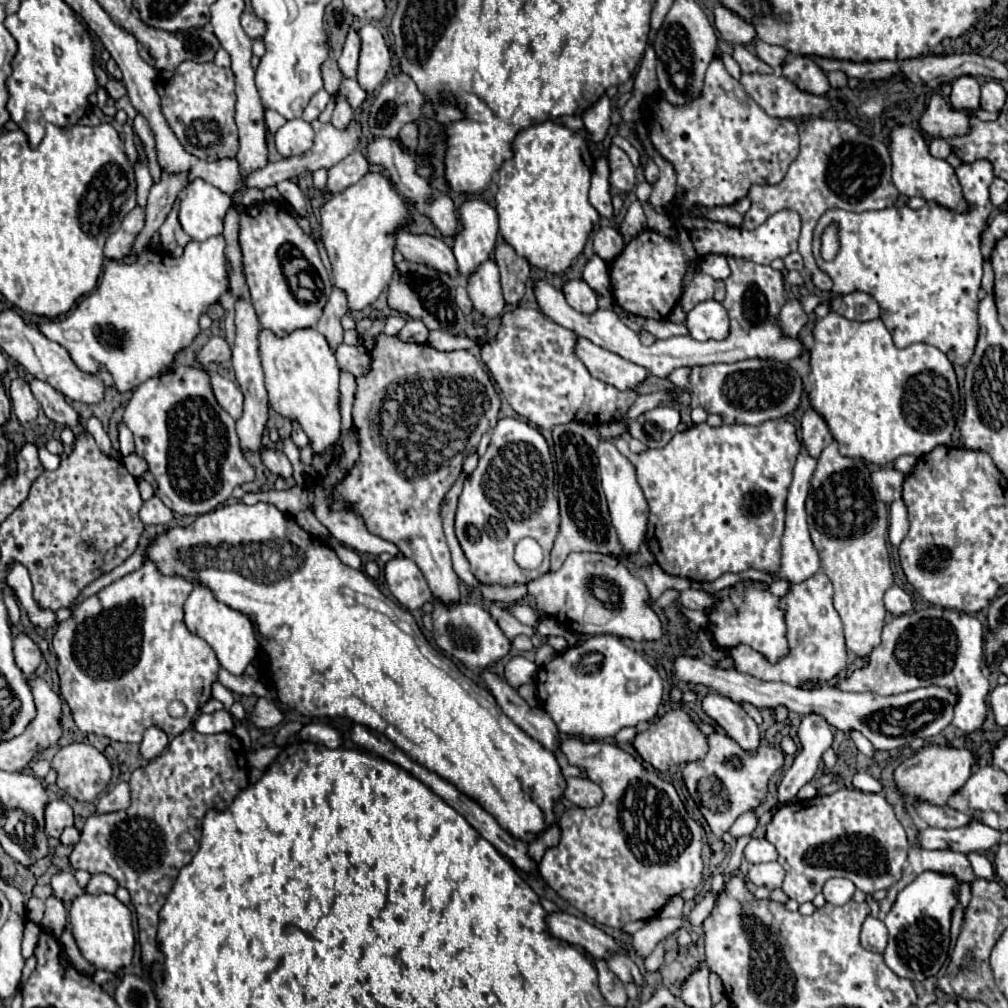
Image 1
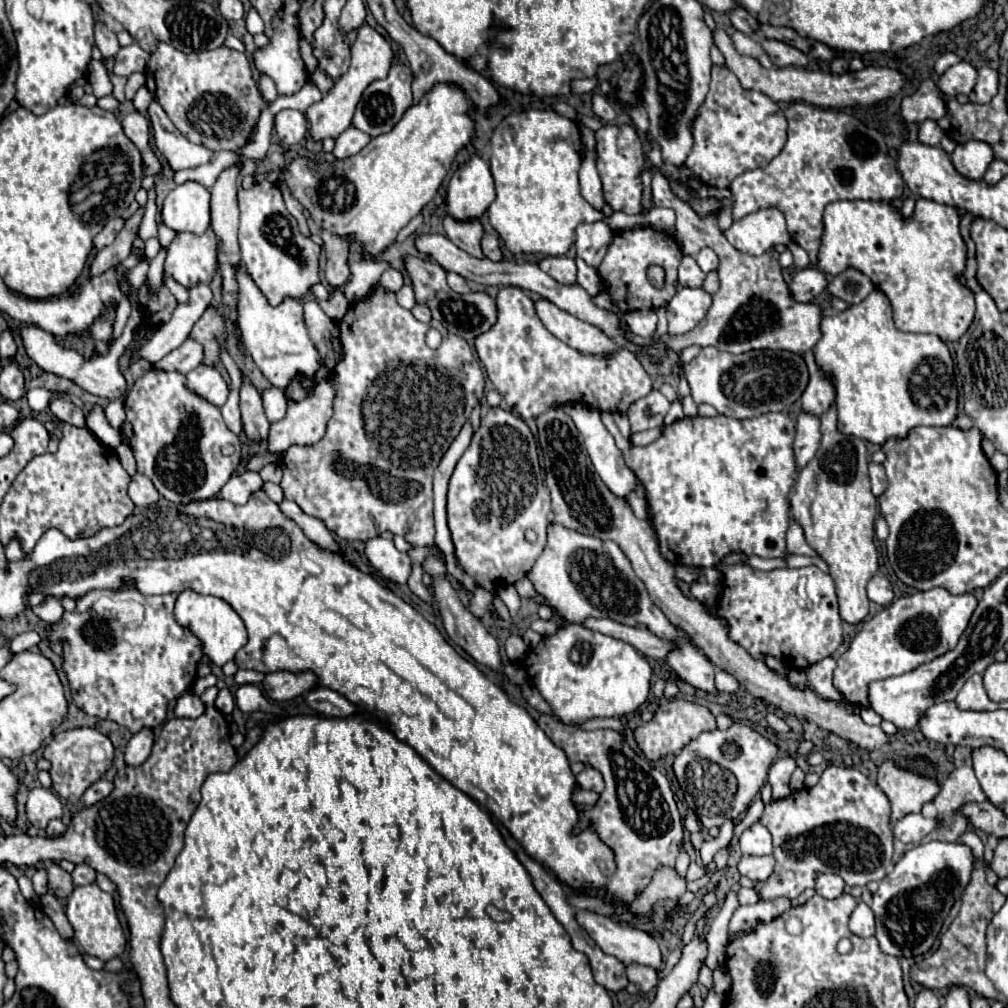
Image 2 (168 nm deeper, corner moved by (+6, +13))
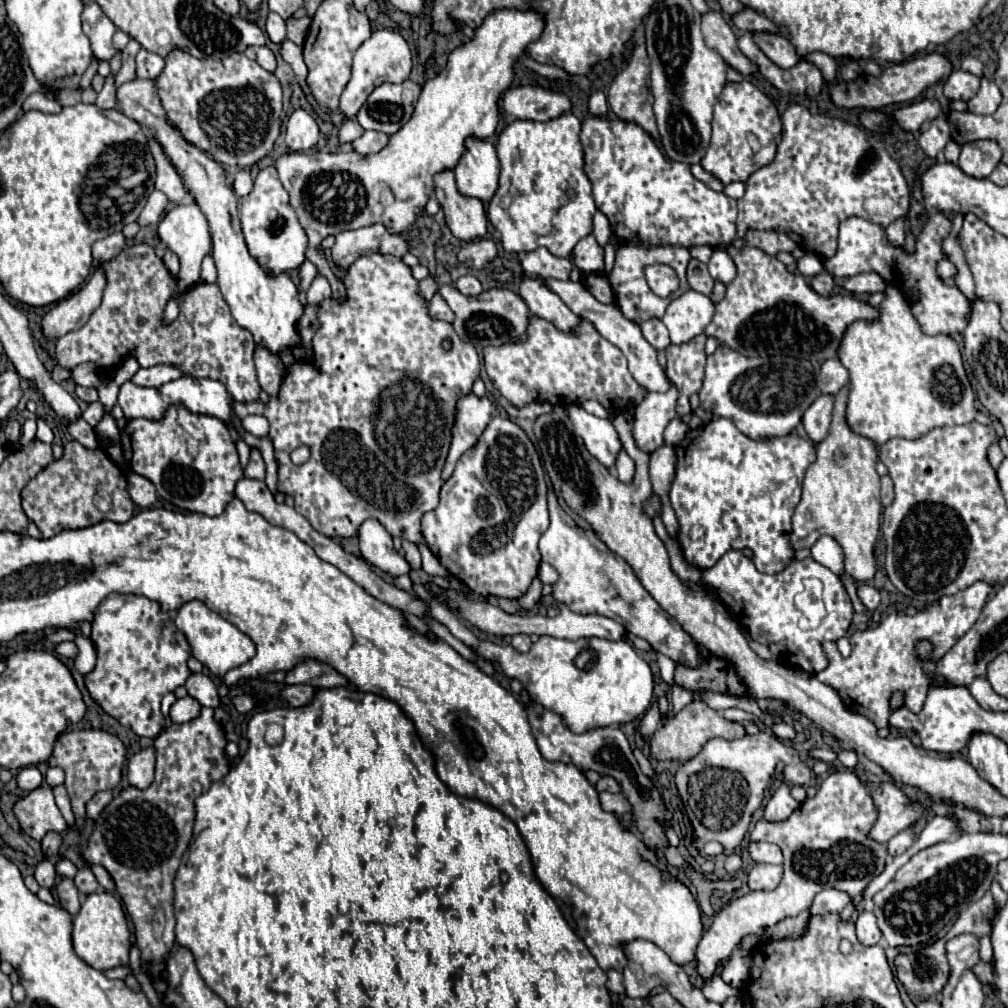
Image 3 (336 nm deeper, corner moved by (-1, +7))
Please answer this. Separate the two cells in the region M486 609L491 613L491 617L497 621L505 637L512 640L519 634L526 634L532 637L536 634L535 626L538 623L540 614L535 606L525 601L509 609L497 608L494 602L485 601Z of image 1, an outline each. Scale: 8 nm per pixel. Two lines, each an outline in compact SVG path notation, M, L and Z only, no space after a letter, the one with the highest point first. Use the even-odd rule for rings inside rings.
M485 601L486 609L491 613L491 617L497 621L499 628L501 628L505 637L508 640L512 640L515 636L519 636L519 634L526 634L528 637L532 637L536 634L535 626L521 624L516 618L513 617L511 610L497 608L494 602Z
M525 601L519 605L512 607L511 613L516 620L521 622L521 624L536 626L540 614L536 611L535 606L529 603L530 606L527 606L528 602Z

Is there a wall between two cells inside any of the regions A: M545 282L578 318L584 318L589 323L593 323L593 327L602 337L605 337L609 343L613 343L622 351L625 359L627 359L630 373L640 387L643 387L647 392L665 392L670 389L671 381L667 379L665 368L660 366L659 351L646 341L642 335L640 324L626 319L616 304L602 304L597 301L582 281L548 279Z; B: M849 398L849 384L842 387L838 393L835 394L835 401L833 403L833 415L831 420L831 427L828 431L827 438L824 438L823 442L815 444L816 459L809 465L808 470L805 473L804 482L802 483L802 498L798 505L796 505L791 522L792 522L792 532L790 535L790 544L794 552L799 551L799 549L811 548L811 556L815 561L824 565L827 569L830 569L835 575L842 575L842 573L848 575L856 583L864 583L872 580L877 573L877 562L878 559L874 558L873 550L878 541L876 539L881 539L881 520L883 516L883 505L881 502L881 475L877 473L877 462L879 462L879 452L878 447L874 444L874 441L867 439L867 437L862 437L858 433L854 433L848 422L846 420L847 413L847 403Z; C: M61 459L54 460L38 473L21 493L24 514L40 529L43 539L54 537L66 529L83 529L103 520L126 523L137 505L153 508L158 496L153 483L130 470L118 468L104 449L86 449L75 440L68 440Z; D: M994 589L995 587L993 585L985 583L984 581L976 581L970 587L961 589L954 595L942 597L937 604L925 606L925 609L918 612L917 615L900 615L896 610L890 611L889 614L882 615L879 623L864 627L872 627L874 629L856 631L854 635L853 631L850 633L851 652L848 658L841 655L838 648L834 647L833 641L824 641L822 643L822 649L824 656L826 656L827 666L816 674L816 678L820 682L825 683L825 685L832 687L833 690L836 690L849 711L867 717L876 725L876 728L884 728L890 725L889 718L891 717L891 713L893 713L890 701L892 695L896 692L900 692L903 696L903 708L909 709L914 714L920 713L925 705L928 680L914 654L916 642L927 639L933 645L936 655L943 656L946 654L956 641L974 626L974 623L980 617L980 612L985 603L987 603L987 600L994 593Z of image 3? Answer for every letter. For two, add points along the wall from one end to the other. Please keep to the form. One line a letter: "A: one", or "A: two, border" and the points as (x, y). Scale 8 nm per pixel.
A: one
B: two, border (811, 548), (824, 534), (831, 536), (841, 546), (845, 572)
C: two, border (126, 471), (124, 474), (125, 487), (129, 498), (135, 504)
D: one

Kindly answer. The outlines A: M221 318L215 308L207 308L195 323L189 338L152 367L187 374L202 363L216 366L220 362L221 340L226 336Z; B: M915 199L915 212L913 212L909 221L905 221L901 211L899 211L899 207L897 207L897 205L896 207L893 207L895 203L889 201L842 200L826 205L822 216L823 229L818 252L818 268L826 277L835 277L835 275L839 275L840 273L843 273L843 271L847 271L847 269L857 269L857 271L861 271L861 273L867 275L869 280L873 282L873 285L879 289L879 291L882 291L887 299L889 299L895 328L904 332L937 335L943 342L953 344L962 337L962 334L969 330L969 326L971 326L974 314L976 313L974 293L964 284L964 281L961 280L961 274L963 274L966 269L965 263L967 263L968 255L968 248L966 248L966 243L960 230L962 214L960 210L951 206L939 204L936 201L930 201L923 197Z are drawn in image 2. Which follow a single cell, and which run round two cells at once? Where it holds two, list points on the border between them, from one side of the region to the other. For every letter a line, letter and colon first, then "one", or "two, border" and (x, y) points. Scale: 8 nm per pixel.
A: two, border (189, 337), (191, 336), (203, 347), (203, 362)
B: one

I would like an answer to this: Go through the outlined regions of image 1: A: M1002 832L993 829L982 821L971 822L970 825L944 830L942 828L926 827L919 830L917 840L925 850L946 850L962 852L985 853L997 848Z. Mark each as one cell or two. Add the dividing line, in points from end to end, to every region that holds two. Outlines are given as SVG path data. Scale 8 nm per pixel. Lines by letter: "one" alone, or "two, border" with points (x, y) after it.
A: one

